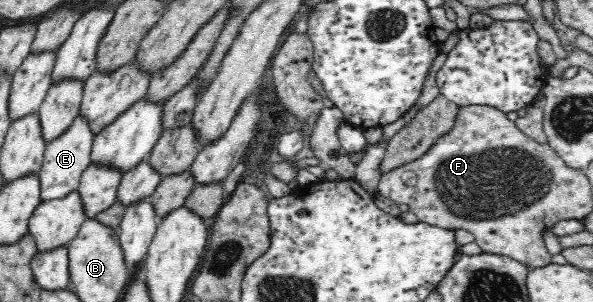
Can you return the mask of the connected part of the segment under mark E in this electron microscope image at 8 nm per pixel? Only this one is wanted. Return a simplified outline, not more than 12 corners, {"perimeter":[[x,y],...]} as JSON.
{"perimeter":[[85,114],[46,141],[41,200],[76,190],[92,163]]}

